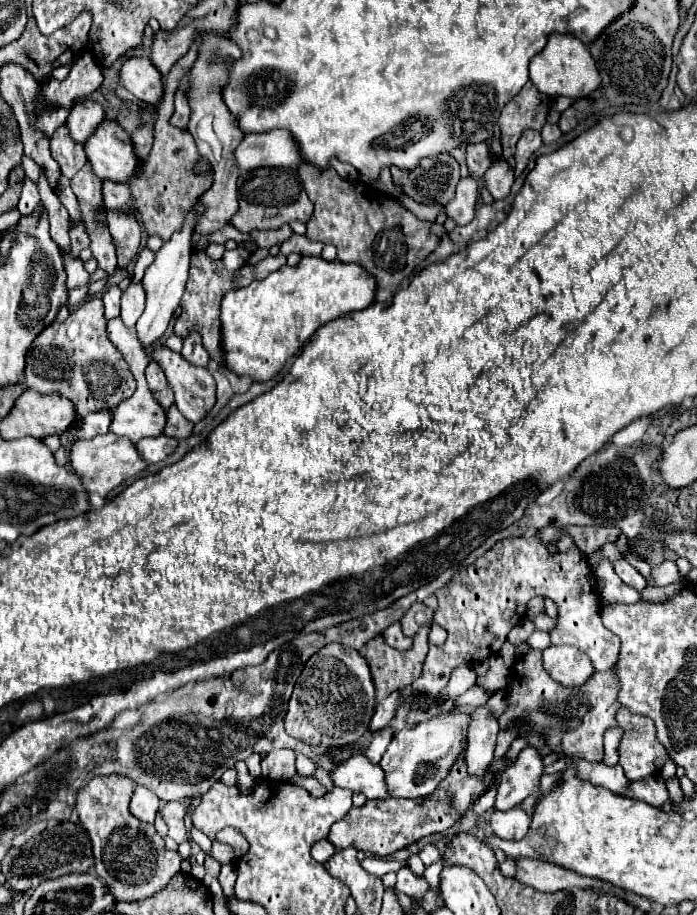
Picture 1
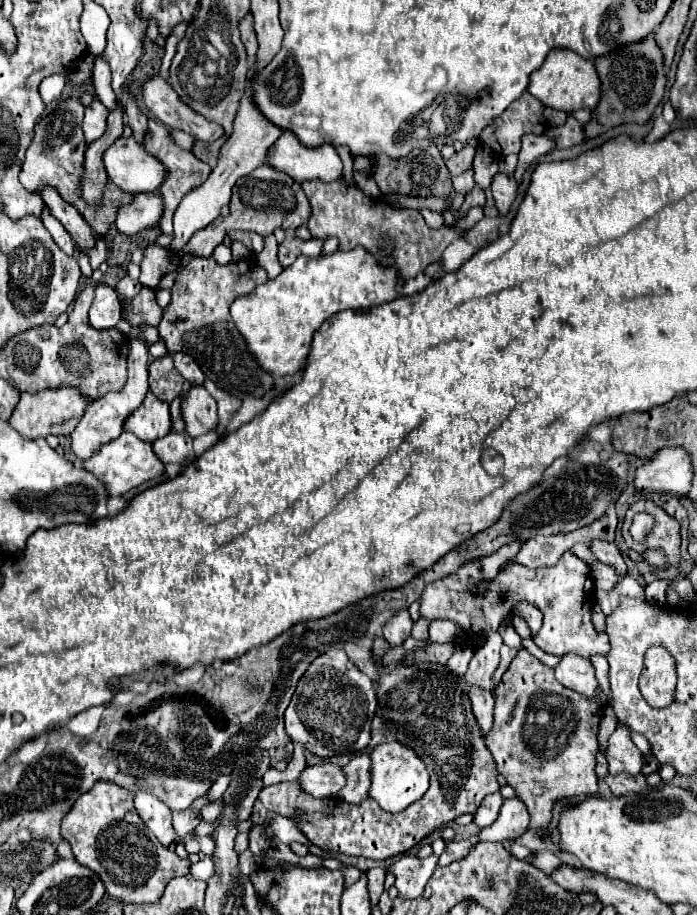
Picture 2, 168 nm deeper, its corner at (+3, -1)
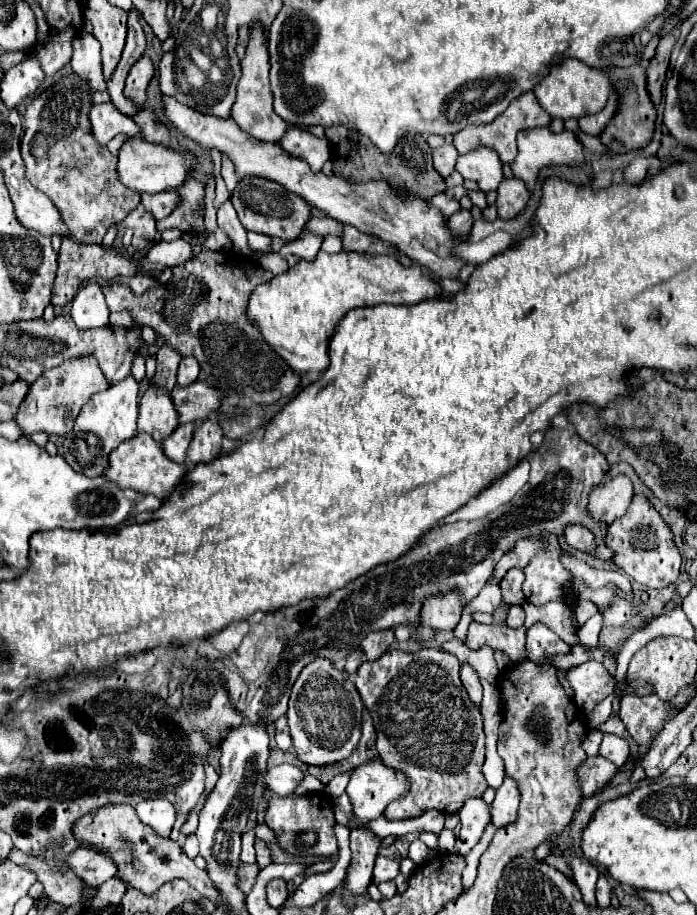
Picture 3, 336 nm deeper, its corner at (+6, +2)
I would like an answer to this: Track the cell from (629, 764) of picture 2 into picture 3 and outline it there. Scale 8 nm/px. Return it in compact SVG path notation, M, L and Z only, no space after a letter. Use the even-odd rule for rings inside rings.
M604 735L602 745L600 745L600 755L606 757L608 761L616 763L618 767L624 767L624 763L626 763L628 757L630 757L626 739L622 739L622 737L618 737L618 735Z

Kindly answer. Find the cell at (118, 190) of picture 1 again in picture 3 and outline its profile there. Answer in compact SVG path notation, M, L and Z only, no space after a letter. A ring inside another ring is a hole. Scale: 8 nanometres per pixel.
M162 191L162 193L144 193L142 195L142 205L156 217L156 219L164 219L168 213L172 213L172 209L178 203L178 191Z

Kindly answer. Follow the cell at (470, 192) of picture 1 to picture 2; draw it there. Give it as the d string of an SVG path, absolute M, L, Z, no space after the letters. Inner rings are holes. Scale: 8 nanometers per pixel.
M471 168L471 170L465 170L463 174L459 174L459 176L453 178L453 188L455 188L455 192L459 192L459 194L467 194L473 186L475 186L473 168Z

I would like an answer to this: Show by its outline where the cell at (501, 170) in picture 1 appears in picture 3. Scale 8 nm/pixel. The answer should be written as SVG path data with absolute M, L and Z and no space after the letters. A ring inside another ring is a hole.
M516 177L502 179L502 183L498 185L496 193L498 193L496 207L498 207L498 217L500 219L516 217L524 209L526 201L528 201L528 189Z

